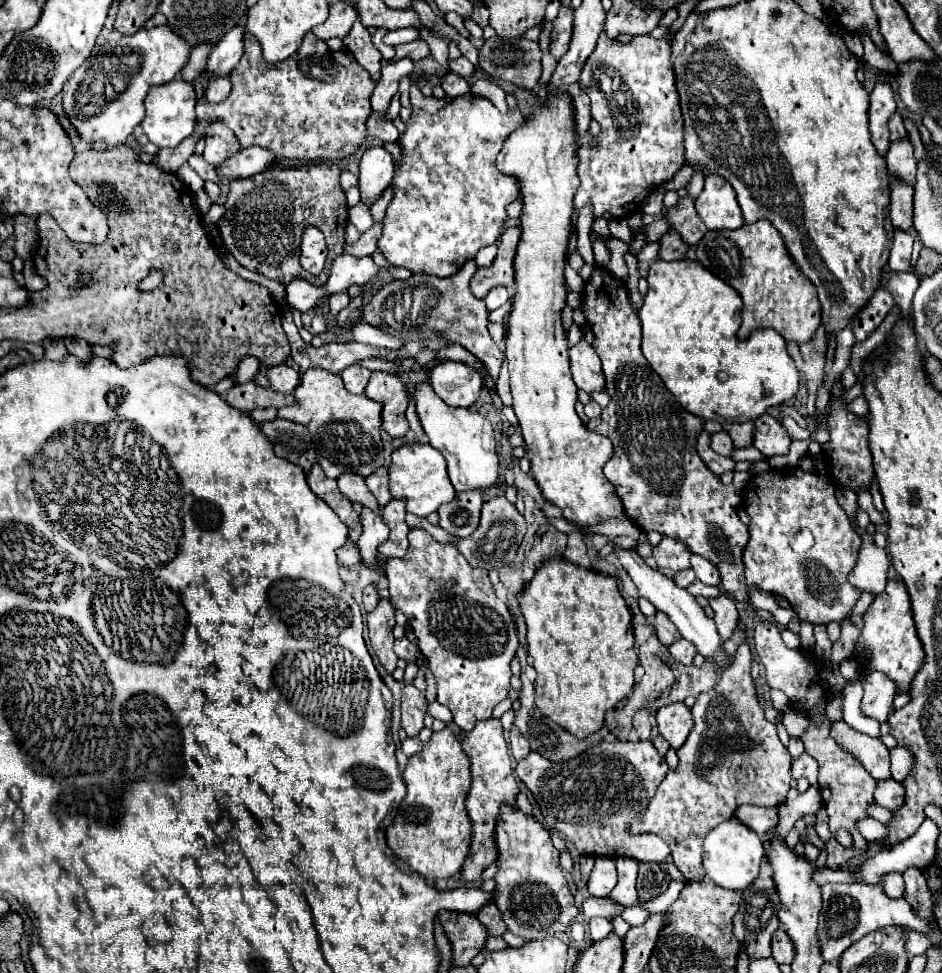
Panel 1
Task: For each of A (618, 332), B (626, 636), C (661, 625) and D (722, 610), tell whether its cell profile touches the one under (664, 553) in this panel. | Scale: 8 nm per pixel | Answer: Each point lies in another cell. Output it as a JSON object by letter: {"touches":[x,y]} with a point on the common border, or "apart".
{"A":{"touches":[680,541]},"B":"apart","C":"apart","D":"apart"}

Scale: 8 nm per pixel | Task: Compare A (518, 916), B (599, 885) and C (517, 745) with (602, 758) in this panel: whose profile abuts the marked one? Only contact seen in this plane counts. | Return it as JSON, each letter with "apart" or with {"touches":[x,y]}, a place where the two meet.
{"A":{"touches":[546,827]},"B":{"touches":[606,856]},"C":{"touches":[523,758]}}

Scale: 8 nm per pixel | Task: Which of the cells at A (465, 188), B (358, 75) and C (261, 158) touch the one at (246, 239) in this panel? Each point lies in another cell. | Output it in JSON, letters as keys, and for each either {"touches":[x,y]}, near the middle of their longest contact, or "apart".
{"A":"apart","B":{"touches":[326,160]},"C":{"touches":[259,172]}}

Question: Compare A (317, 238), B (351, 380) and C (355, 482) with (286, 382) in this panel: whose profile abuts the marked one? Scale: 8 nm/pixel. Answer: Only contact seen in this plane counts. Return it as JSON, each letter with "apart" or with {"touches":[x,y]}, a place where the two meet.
{"A":"apart","B":"apart","C":"apart"}

